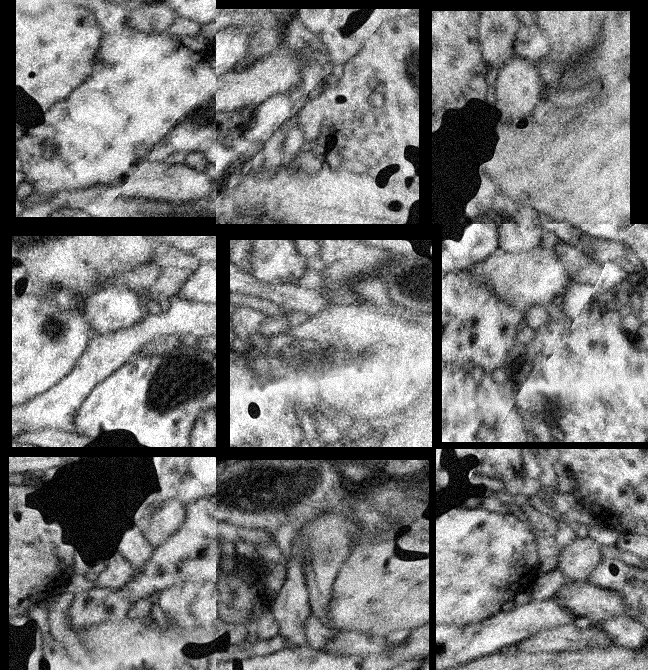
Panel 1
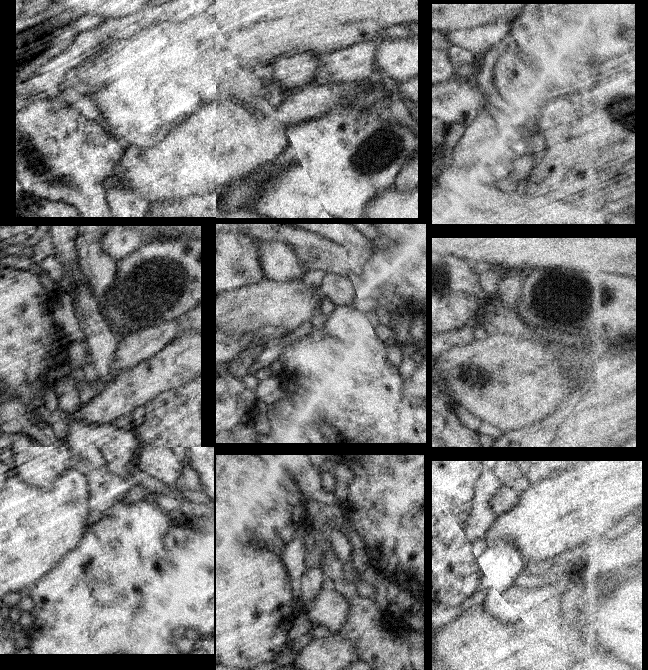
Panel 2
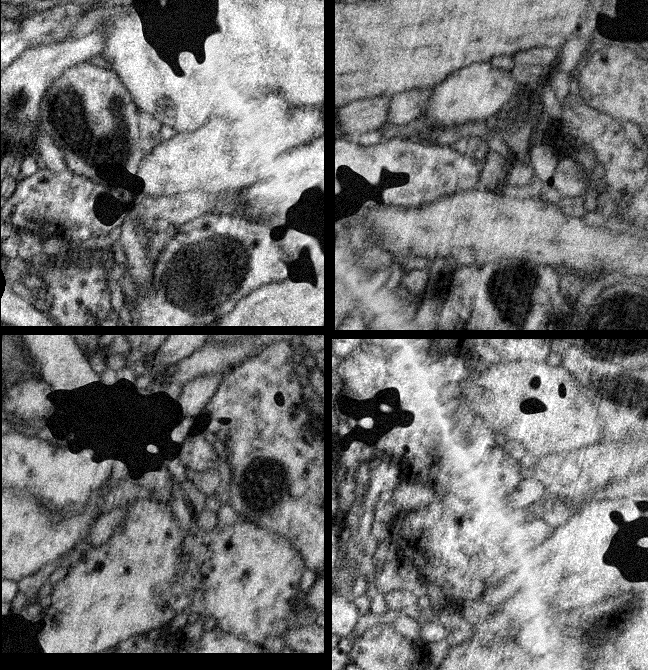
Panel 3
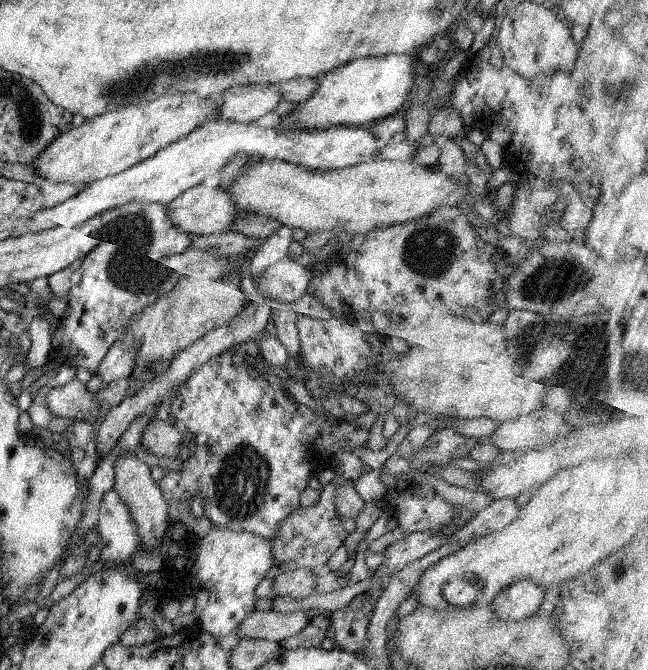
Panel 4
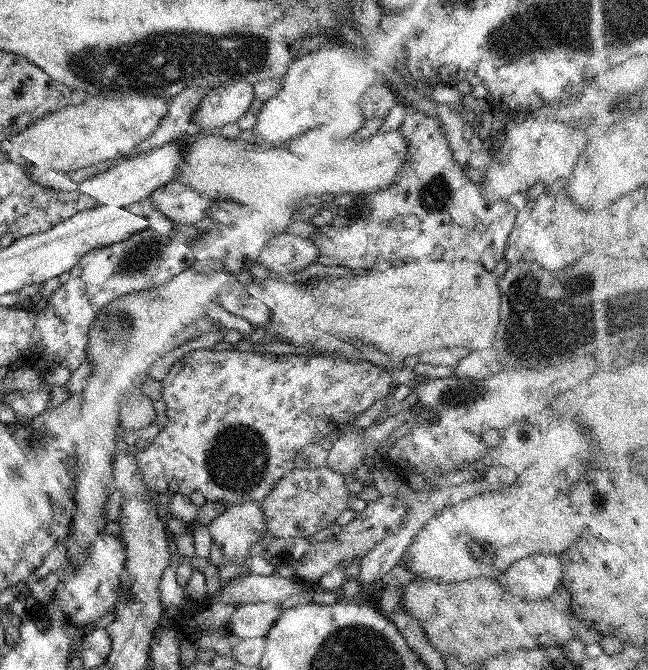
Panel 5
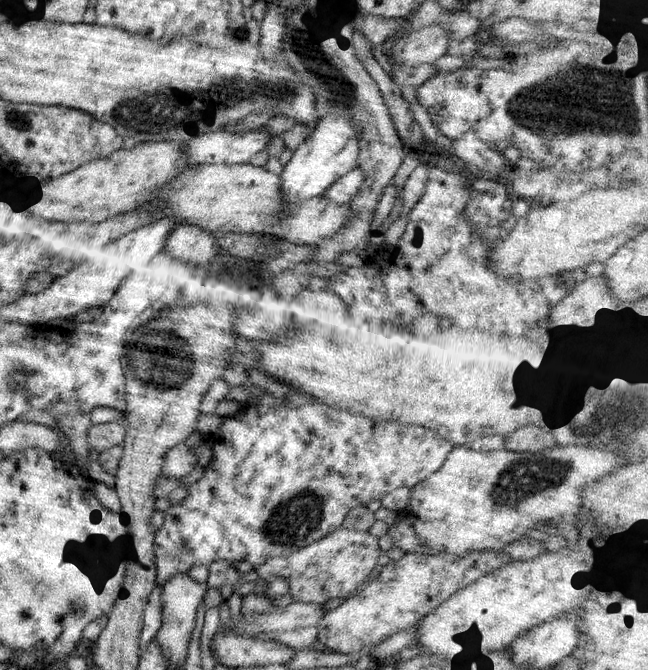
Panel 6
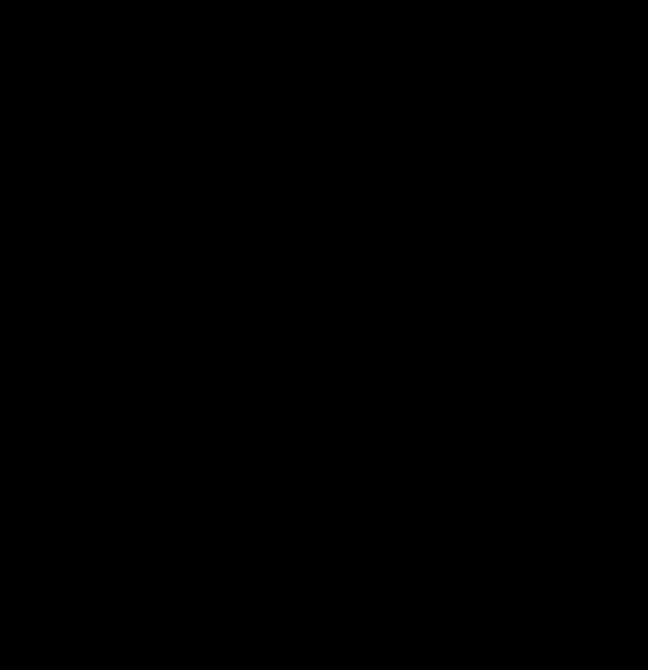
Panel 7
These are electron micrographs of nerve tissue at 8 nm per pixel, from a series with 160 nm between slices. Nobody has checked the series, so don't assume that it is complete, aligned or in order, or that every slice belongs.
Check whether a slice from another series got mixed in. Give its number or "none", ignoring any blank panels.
none

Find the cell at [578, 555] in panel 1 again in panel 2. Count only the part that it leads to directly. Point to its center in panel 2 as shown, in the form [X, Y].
[330, 609]

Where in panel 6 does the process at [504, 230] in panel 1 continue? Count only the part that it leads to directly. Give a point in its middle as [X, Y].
[186, 242]

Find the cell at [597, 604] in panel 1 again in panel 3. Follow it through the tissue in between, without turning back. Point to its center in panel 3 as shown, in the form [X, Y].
[312, 640]

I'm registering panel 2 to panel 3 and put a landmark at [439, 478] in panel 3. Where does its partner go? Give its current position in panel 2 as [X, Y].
[396, 463]

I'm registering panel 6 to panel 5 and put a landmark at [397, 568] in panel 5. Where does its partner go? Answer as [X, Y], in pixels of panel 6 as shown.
[437, 630]

